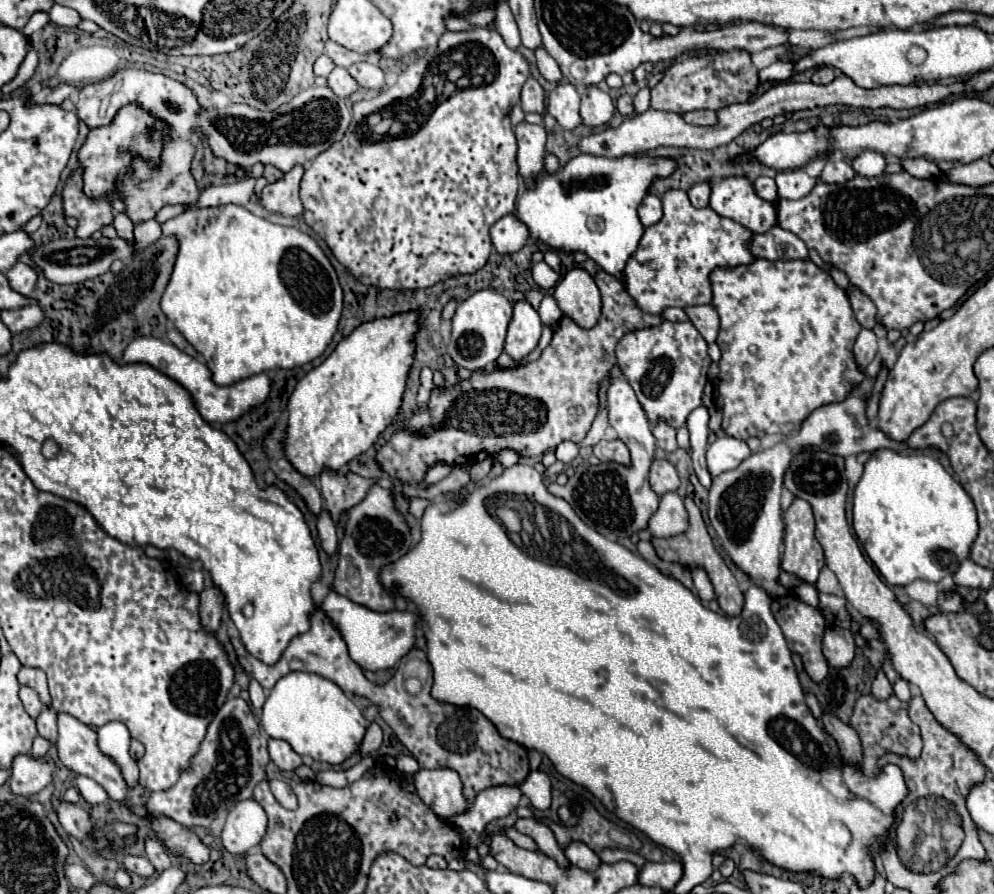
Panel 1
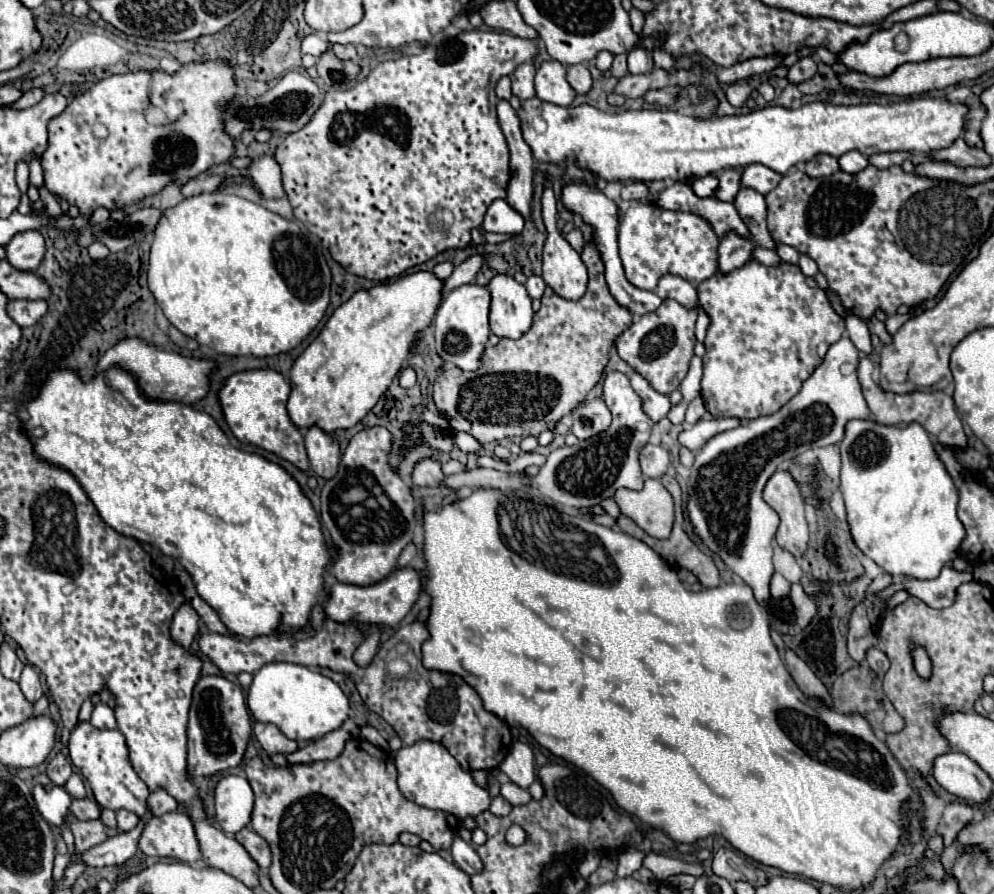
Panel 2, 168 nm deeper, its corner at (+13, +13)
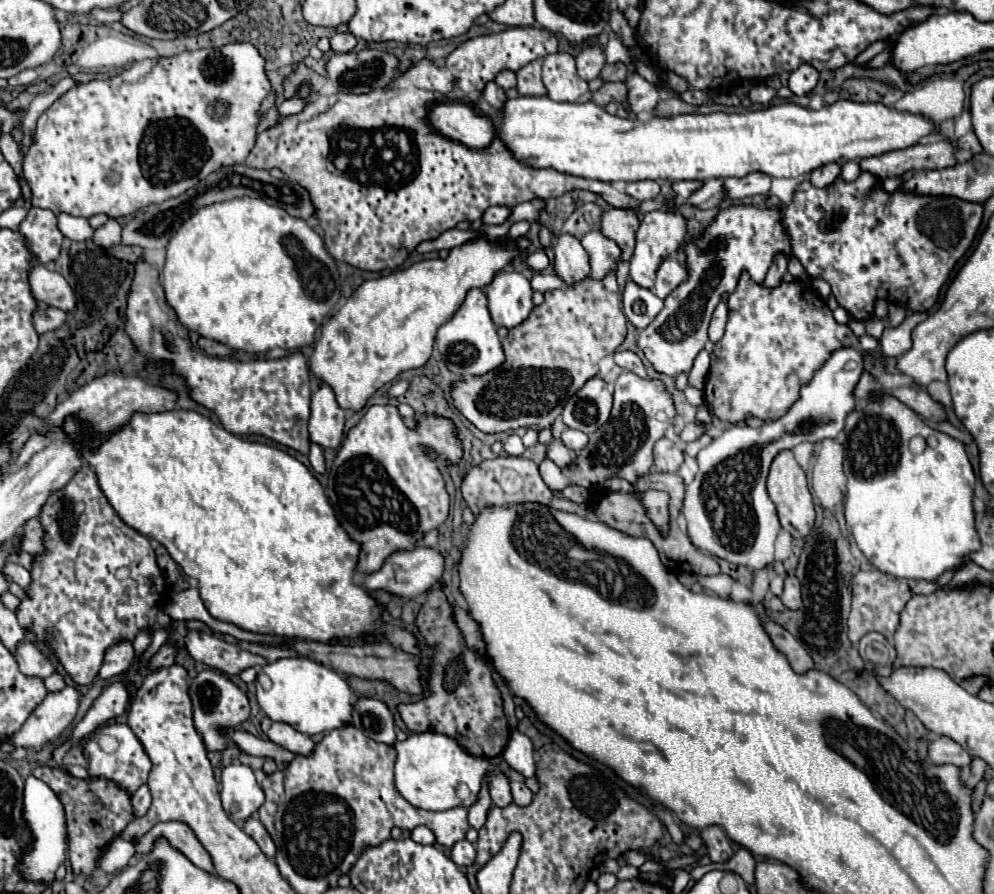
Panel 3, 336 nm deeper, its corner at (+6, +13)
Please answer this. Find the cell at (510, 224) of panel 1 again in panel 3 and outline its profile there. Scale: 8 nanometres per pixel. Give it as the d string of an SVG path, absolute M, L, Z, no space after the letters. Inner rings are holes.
M490 206L482 216L484 224L504 224L510 218L512 210L508 206Z

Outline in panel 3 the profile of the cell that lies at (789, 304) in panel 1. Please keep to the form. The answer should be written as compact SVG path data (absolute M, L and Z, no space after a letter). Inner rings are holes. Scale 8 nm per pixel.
M742 272L736 290L728 298L728 322L724 336L712 352L712 366L704 386L704 402L714 416L728 422L744 422L748 416L774 420L796 402L800 388L810 382L814 370L838 348L860 348L846 324L838 324L824 300L800 282L780 282L776 288L752 282Z

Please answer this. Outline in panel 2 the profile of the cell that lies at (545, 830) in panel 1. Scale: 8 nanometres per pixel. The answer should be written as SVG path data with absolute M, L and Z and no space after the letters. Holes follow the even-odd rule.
M495 796L495 798L493 798L493 802L491 802L489 812L493 812L495 816L505 816L505 814L509 814L509 812L511 812L511 804L509 804L503 796Z

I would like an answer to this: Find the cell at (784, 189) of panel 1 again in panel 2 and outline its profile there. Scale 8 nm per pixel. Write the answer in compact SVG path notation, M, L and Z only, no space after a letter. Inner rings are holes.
M745 166L743 168L743 174L741 174L741 180L739 180L739 186L741 188L753 188L757 190L759 194L769 194L781 180L783 176L781 174L775 174L773 170L767 170L767 166Z

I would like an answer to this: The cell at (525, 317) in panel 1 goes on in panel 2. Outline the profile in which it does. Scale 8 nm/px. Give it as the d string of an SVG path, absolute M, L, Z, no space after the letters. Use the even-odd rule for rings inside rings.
M497 274L487 284L491 294L489 326L499 338L521 338L531 328L531 298L523 284L507 274Z

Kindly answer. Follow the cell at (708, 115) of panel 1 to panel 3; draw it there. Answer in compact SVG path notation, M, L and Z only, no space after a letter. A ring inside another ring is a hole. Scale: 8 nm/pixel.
M628 74L626 84L630 86L630 94L628 94L628 108L638 114L638 112L648 112L654 110L660 102L660 90L646 82L640 74Z

